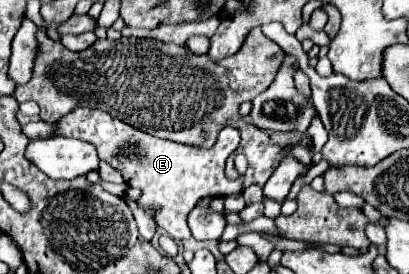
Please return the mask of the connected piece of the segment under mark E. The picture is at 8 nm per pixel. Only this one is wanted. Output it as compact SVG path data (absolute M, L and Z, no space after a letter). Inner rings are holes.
M78 108L56 122L54 136L72 136L94 144L100 160L116 168L130 186L136 186L144 192L140 198L142 206L162 208L156 214L158 226L174 238L192 238L186 216L198 204L198 200L216 196L224 198L242 192L242 178L228 180L224 174L226 158L240 146L240 134L232 126L226 126L218 134L218 140L212 148L200 148L142 134L142 130L132 128L96 108Z

